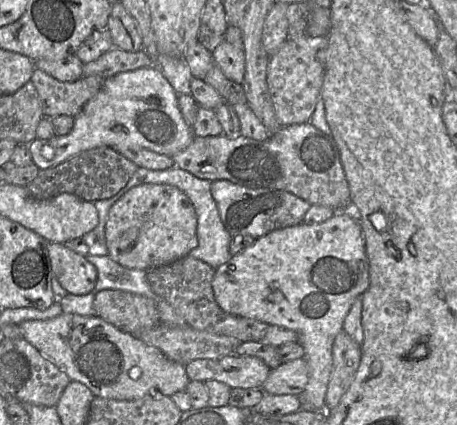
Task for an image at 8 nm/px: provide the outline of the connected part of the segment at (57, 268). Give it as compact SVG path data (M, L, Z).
M48 242L46 249L53 277L67 293L86 295L94 289L97 270L86 257L70 250L62 243Z

